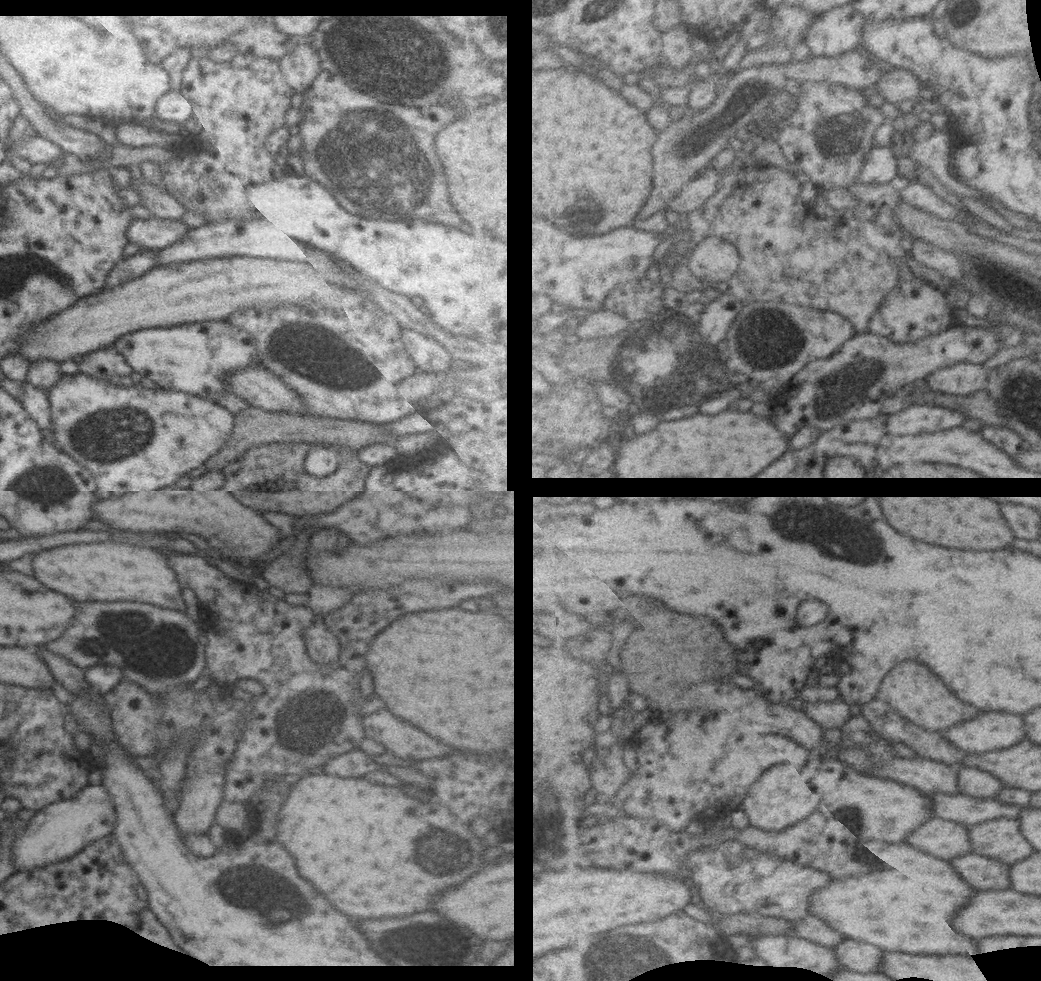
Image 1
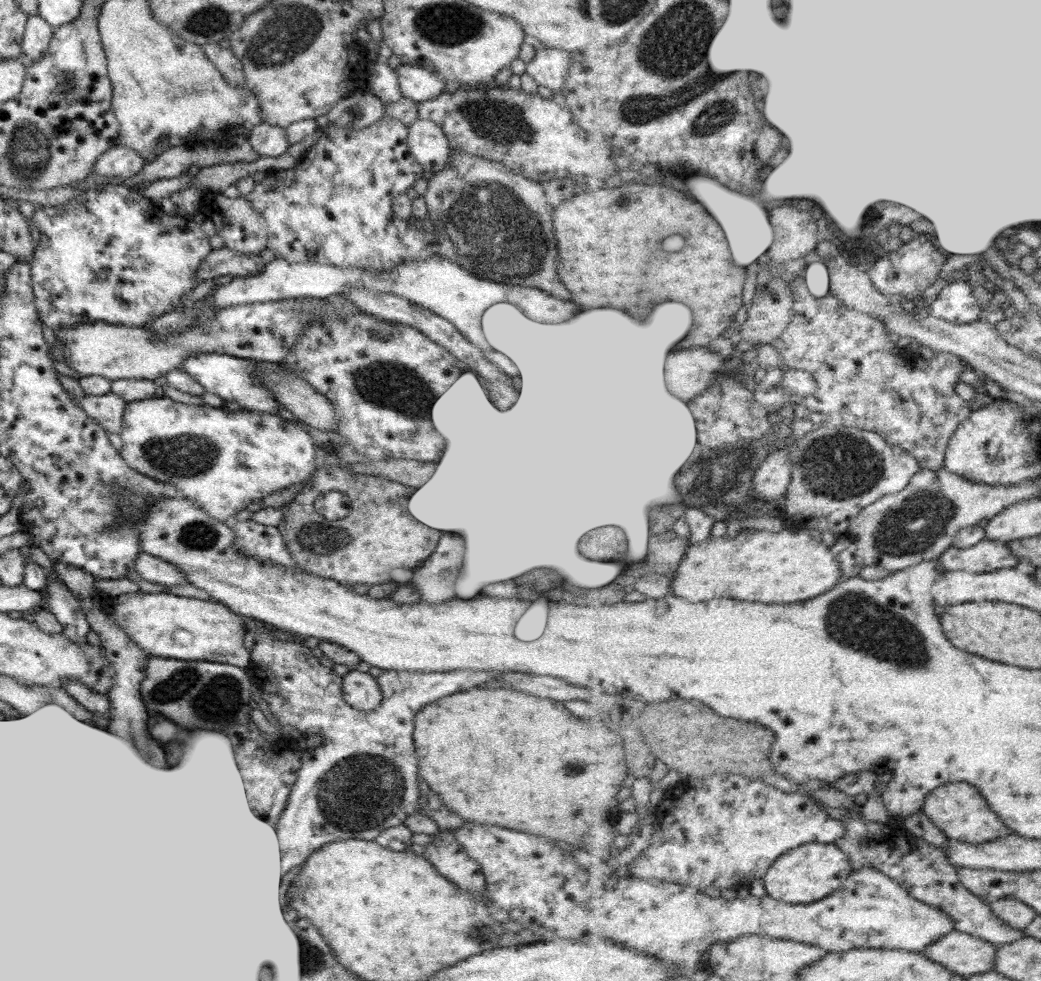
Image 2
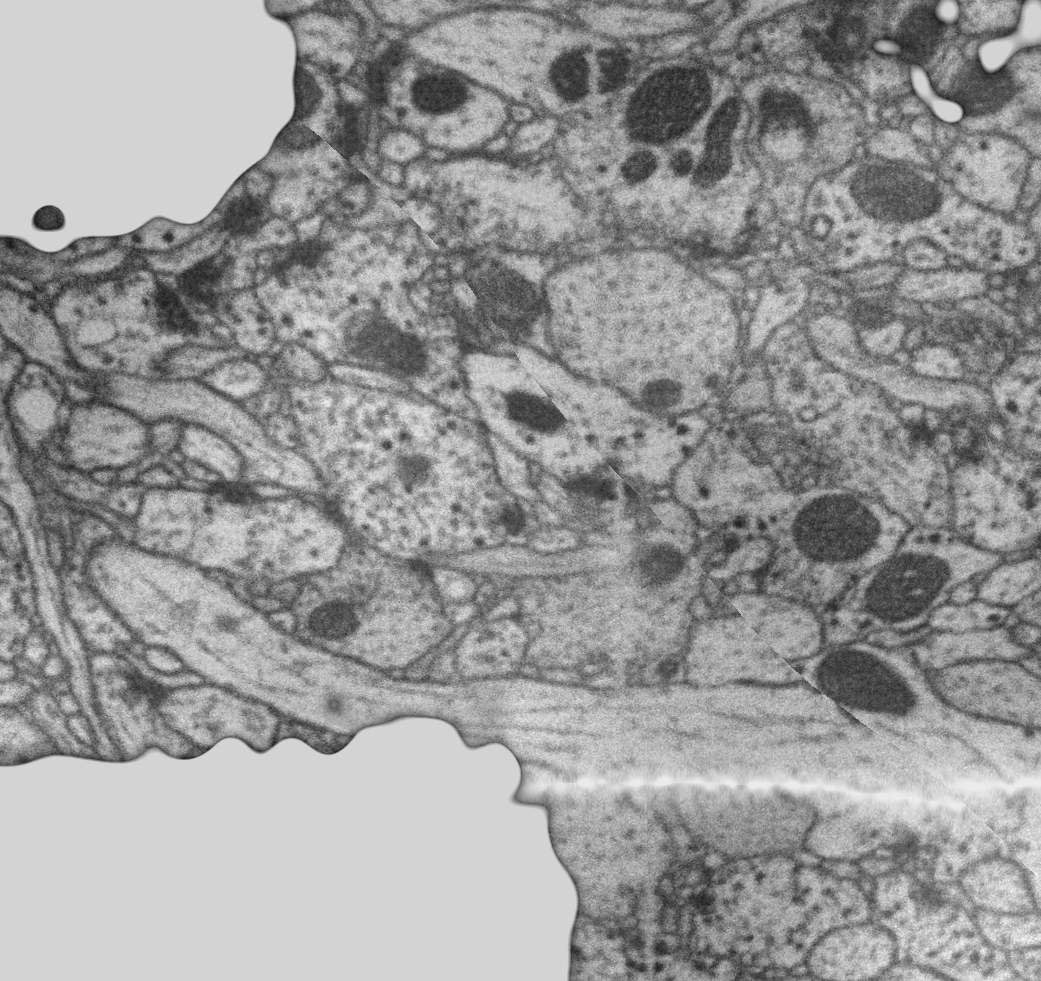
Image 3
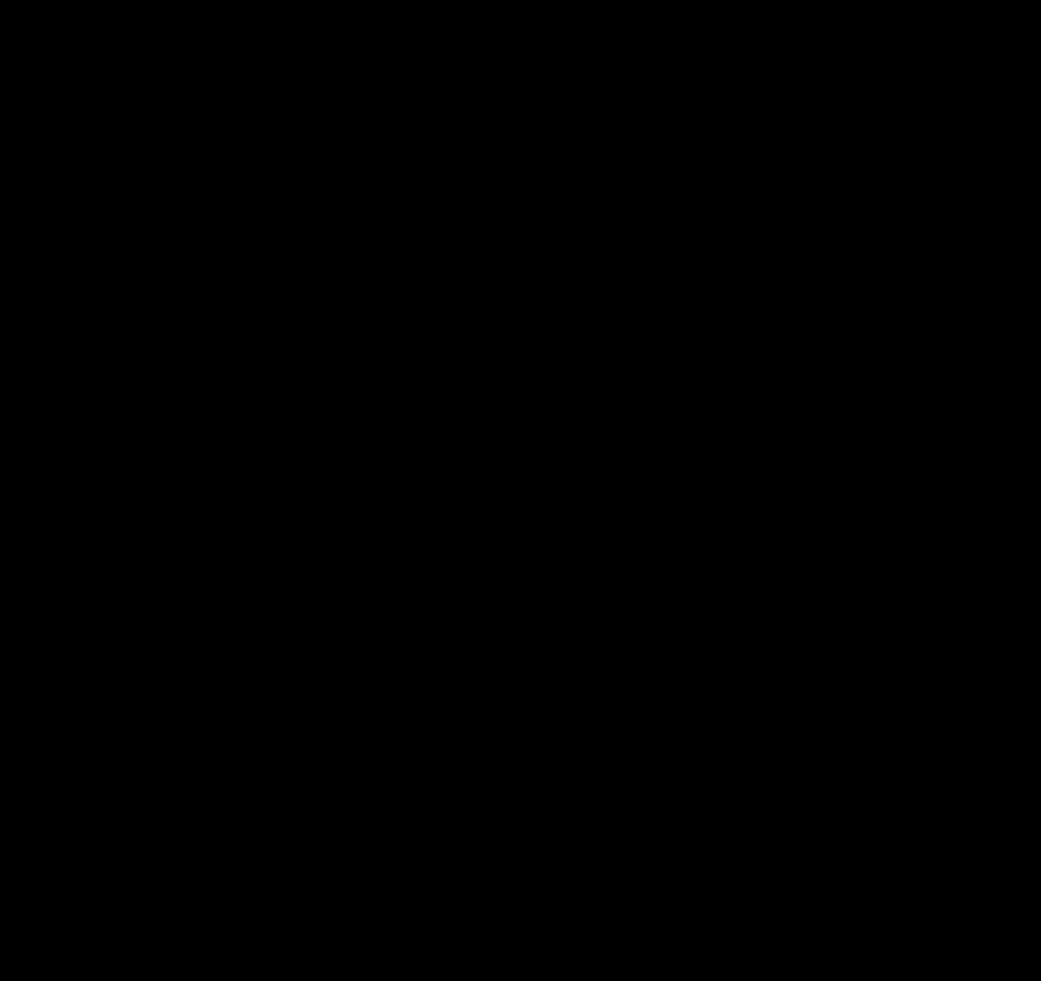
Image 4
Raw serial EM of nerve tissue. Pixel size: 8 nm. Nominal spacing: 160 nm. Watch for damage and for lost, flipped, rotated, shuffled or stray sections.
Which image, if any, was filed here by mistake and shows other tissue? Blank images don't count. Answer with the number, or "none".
none

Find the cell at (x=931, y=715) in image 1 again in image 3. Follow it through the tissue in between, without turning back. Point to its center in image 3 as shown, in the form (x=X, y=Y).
(x=996, y=885)

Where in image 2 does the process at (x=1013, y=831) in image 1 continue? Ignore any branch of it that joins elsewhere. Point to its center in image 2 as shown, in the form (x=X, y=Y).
(x=1028, y=962)

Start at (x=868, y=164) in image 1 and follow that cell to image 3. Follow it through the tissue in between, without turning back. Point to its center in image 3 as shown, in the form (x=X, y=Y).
(x=942, y=361)

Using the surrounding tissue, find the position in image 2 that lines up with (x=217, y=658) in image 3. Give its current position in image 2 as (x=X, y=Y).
(x=192, y=568)

